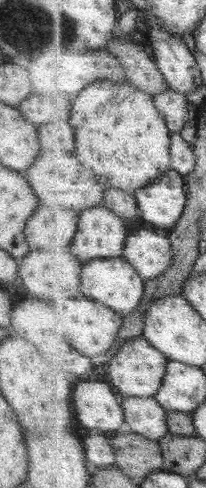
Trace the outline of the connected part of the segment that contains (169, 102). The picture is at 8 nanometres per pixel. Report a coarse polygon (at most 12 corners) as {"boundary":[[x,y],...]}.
{"boundary":[[169,90],[154,97],[174,134],[188,122],[188,98]]}

